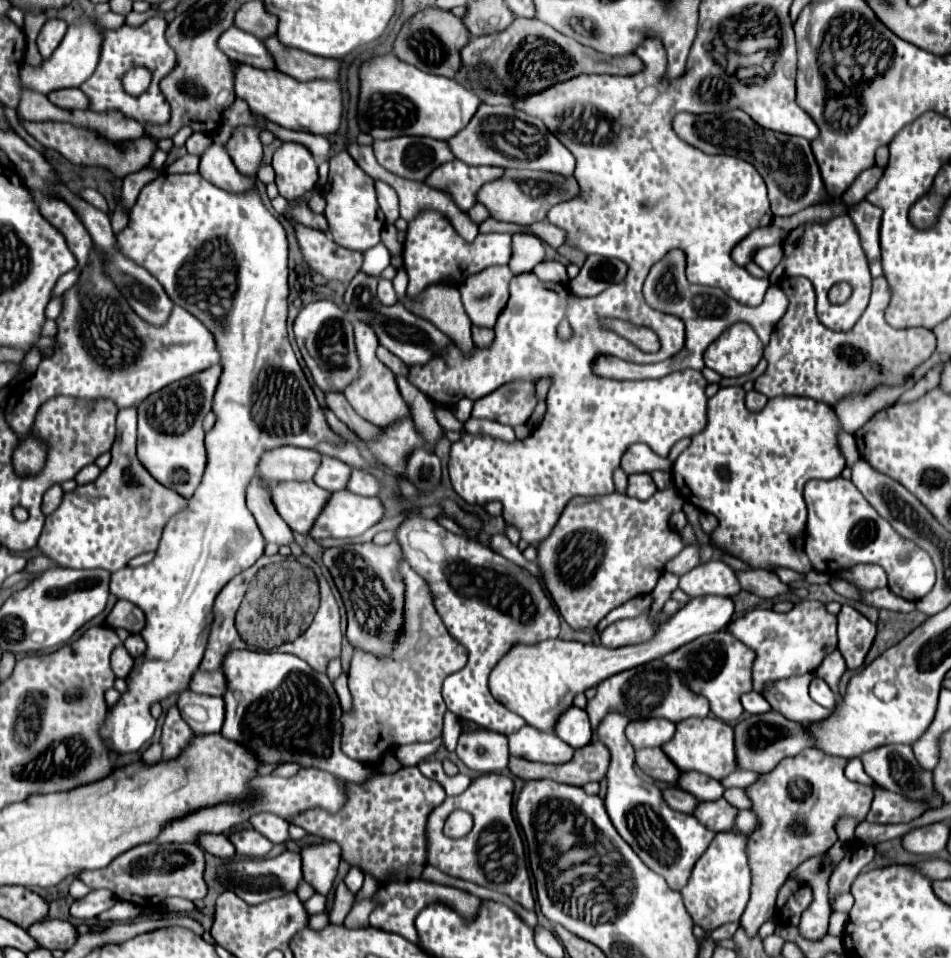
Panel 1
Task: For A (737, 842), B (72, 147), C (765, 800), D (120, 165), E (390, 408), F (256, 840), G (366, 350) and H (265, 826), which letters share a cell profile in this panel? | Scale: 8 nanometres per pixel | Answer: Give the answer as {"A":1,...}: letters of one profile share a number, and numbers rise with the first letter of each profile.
{"A":1,"B":2,"C":3,"D":2,"E":4,"F":5,"G":4,"H":6}

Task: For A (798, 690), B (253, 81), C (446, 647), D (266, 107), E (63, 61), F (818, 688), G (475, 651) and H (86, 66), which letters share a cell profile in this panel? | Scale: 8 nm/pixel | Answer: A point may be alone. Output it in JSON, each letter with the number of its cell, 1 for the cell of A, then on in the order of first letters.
{"A":1,"B":2,"C":3,"D":2,"E":4,"F":5,"G":6,"H":4}

